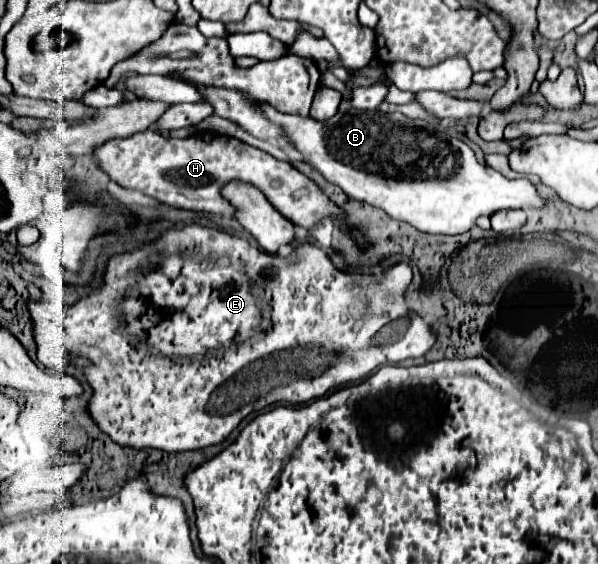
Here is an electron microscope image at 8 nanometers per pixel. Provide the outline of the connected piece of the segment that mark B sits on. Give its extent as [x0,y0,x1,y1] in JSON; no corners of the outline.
[261,103,547,235]

